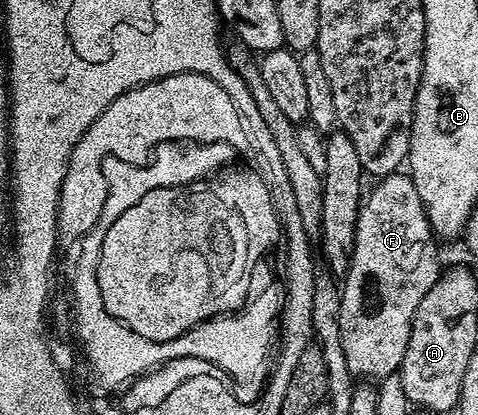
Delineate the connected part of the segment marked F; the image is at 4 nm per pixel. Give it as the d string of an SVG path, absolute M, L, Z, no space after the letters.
M401 171L382 176L379 185L362 202L357 215L356 237L348 273L341 283L339 331L348 369L355 377L385 377L396 374L410 340L415 310L441 275L438 242L415 190L412 176Z

